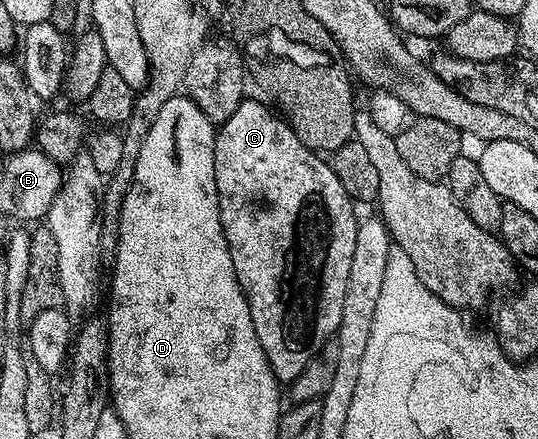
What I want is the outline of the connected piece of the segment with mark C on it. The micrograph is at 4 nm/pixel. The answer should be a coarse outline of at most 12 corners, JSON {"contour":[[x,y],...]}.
{"contour":[[256,100],[216,128],[222,230],[281,382],[335,337],[358,215]]}

